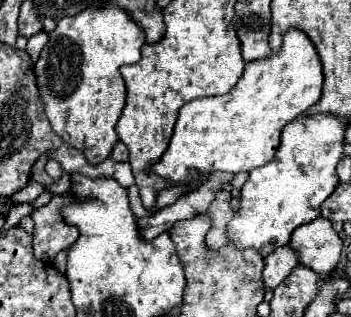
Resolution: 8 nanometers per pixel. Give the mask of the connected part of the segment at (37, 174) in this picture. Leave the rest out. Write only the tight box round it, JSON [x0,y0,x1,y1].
[31,155,54,187]

